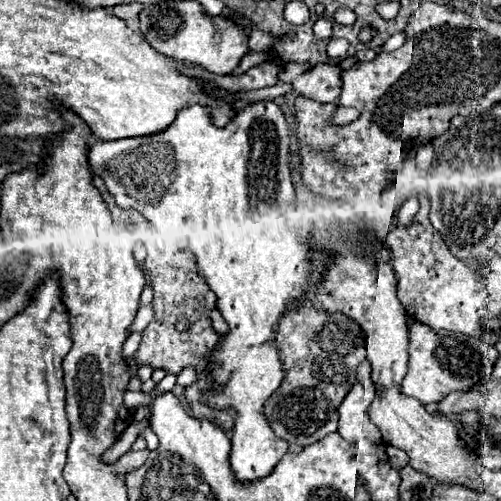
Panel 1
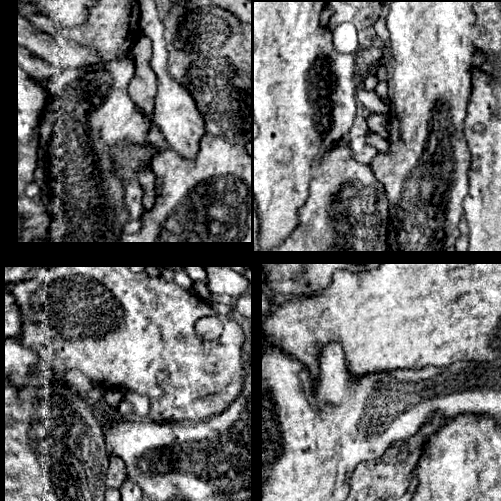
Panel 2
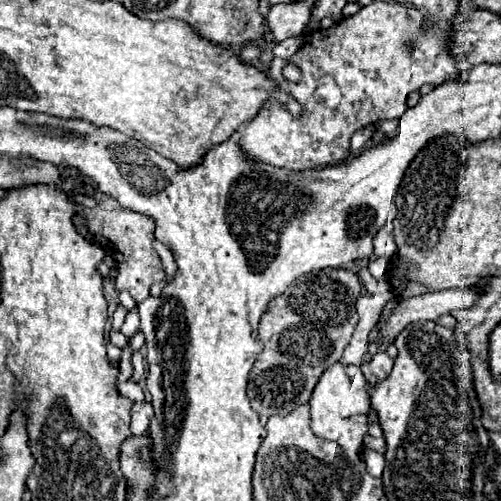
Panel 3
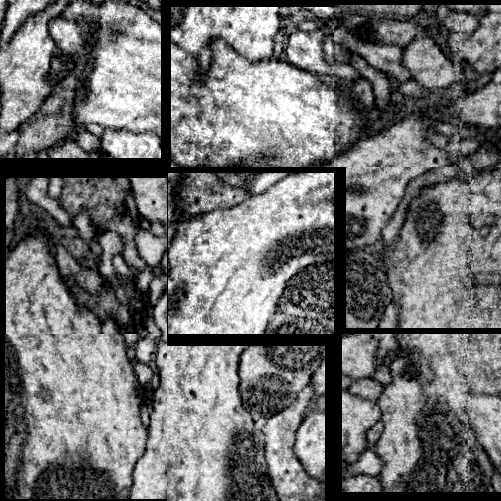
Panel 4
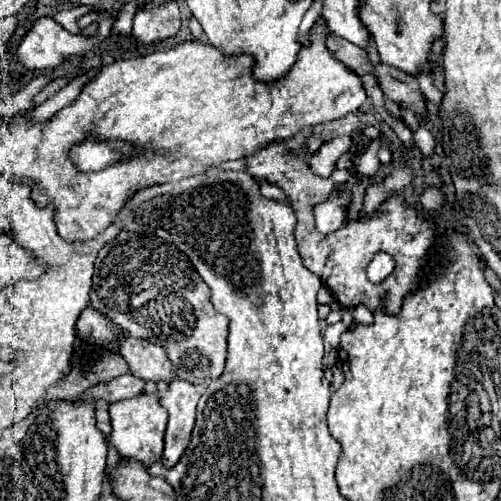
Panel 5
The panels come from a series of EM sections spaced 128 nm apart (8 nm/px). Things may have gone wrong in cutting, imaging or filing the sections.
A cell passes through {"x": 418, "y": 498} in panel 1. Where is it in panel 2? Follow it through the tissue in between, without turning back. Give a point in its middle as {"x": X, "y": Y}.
{"x": 131, "y": 194}

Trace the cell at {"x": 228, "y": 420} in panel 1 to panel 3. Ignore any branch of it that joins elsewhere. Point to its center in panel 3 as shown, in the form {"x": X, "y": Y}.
{"x": 128, "y": 236}

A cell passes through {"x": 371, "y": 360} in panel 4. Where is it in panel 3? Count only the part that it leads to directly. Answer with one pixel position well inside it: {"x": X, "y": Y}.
{"x": 431, "y": 307}

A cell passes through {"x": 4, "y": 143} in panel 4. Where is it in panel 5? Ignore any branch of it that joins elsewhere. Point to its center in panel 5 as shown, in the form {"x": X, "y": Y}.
{"x": 433, "y": 95}

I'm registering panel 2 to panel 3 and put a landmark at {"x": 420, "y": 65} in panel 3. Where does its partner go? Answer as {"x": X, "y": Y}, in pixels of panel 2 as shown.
{"x": 87, "y": 343}

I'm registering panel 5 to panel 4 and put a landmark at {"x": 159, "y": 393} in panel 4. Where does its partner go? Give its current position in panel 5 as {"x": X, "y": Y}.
{"x": 318, "y": 369}

